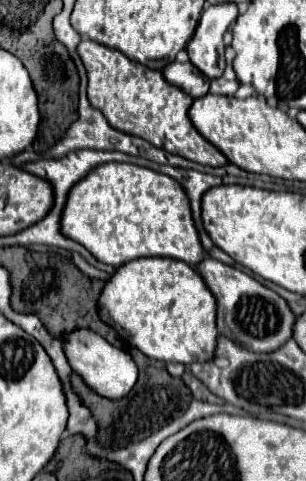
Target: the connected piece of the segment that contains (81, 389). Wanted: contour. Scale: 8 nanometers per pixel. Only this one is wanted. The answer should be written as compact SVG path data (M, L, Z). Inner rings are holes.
M131 348L131 354L133 354L135 364L139 364L139 382L117 404L113 400L101 398L95 392L91 392L77 374L69 376L73 392L81 398L81 402L91 410L93 418L97 420L97 442L99 442L99 446L109 448L109 450L117 450L121 446L127 446L131 442L139 442L139 440L151 436L153 432L163 428L169 420L181 416L191 402L189 388L183 384L181 378L169 376L167 370L163 368L163 362L147 358L137 348Z

